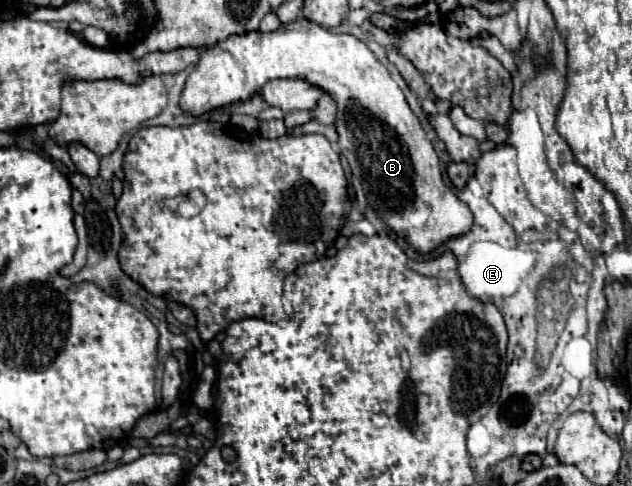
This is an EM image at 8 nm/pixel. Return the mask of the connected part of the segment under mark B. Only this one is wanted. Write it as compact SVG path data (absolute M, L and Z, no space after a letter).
M298 18L290 24L282 24L274 32L250 32L244 36L230 36L228 40L216 42L208 46L200 54L200 62L194 72L188 76L186 86L180 96L180 108L190 116L202 116L206 112L230 106L238 100L246 102L260 94L264 84L274 78L296 78L312 82L328 92L338 104L336 130L340 134L340 150L348 158L352 174L362 180L364 194L368 204L380 214L380 218L400 236L404 236L418 252L428 254L436 246L444 242L444 238L462 236L472 226L472 212L458 196L444 184L440 172L440 160L434 152L430 140L426 140L424 130L410 110L402 90L392 80L390 72L378 58L370 52L370 48L350 34L332 34L316 22L306 18Z

